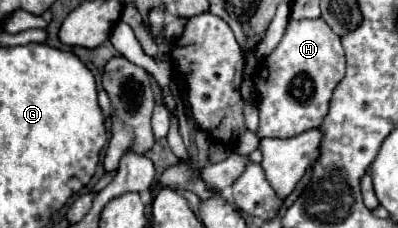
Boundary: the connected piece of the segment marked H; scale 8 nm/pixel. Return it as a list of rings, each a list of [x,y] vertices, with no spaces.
[[[291,20],[279,46],[255,68],[251,80],[259,96],[259,138],[291,138],[317,128],[327,116],[335,84],[345,74],[345,52],[339,36],[321,20]]]

